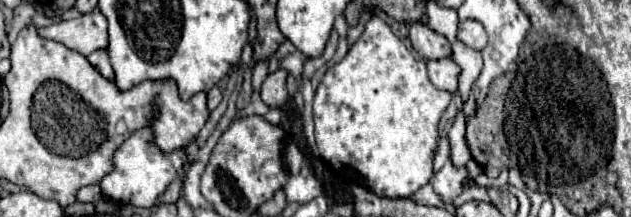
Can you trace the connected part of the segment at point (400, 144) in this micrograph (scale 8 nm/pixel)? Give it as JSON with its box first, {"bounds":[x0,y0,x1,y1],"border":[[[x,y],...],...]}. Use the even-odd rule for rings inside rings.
{"bounds":[313,16,451,198],"border":[[[373,16],[361,38],[349,48],[347,56],[327,70],[315,92],[313,118],[319,156],[325,158],[347,184],[367,186],[377,196],[385,198],[407,198],[415,192],[415,186],[425,184],[433,174],[437,124],[449,102],[451,94],[431,84],[427,62],[417,60],[391,28]]]}

